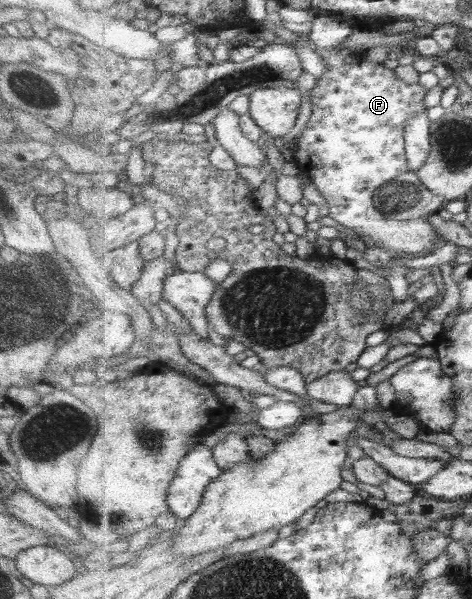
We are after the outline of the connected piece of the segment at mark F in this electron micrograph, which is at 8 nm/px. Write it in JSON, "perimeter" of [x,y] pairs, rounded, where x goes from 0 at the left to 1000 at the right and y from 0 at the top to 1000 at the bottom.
{"perimeter":[[[674,28],[657,52],[657,68],[686,95],[699,117],[674,134],[674,140],[657,152],[661,190],[638,222],[625,247],[623,272],[636,284],[646,285],[663,302],[663,309],[691,336],[697,349],[695,361],[722,377],[746,384],[773,404],[782,416],[816,414],[841,417],[843,422],[867,426],[905,421],[930,397],[917,376],[903,362],[841,372],[820,366],[797,349],[792,319],[822,302],[841,299],[850,290],[867,287],[869,275],[860,260],[860,235],[856,219],[860,202],[881,189],[900,185],[900,159],[907,152],[881,139],[860,139],[841,130],[837,119],[816,115],[811,109],[782,104],[773,90],[758,83],[710,83],[718,72],[739,65],[748,48],[727,33]]]}

